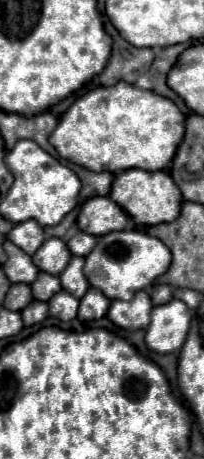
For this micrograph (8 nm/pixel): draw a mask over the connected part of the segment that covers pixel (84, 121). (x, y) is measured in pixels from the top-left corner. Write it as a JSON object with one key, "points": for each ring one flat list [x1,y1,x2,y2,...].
{"points":[[119,81,113,87,97,87,79,97,61,117,49,143,63,159,89,171,117,173,133,167,161,171,171,163,183,133,185,115,171,99]]}

